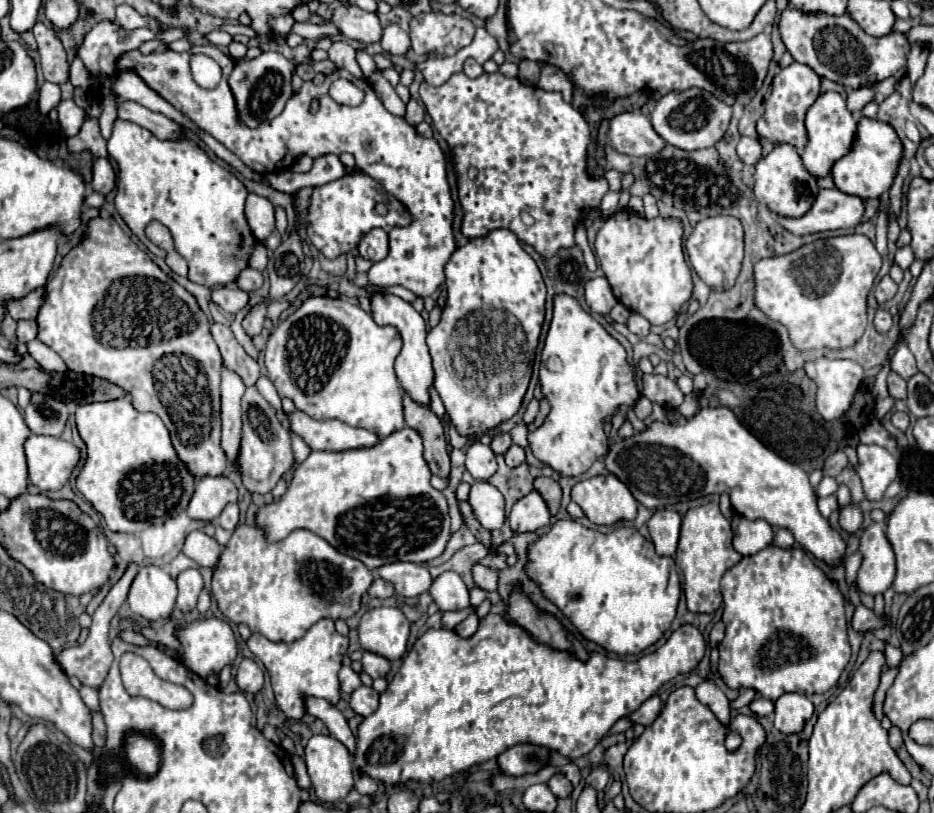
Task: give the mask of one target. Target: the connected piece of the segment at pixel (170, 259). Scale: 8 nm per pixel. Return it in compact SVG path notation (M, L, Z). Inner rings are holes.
M168 251L168 255L166 255L166 263L168 263L168 267L174 271L174 273L178 273L178 275L186 275L186 261L184 261L184 257L180 257L176 251Z

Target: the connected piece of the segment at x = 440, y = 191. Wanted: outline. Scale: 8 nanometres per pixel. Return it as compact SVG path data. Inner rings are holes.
M202 45L202 47L194 47L192 53L176 53L172 49L164 49L164 51L154 51L150 55L140 53L138 49L124 53L122 57L116 59L116 71L134 71L138 73L138 77L150 87L154 89L162 99L166 99L168 103L172 103L178 111L182 111L184 115L188 115L200 129L204 129L206 133L210 133L216 141L220 141L226 149L230 149L232 153L236 153L240 157L240 161L244 165L248 165L252 171L256 173L266 173L266 171L282 171L286 167L290 167L300 155L310 155L310 157L318 157L324 153L352 153L356 159L356 167L360 167L362 171L366 171L370 177L374 177L376 181L382 183L382 187L394 195L410 213L412 213L412 223L408 227L394 227L390 231L390 251L388 257L384 259L384 265L372 265L368 271L368 279L372 285L378 287L394 287L394 285L402 285L406 289L410 289L412 293L416 293L418 297L430 297L442 283L444 283L444 265L448 263L448 257L452 257L452 253L456 251L456 241L454 241L454 231L452 231L452 223L454 223L454 201L450 195L450 185L446 179L446 159L444 153L438 145L436 139L426 139L422 137L404 117L394 117L380 101L380 97L374 93L372 85L368 81L356 79L352 77L352 73L348 73L346 69L338 69L330 75L326 75L324 83L320 87L312 85L312 83L304 83L304 87L300 89L298 95L294 95L292 99L286 103L284 111L274 117L272 121L264 121L260 127L256 129L248 129L238 125L236 121L236 105L234 105L234 97L232 91L228 87L228 73L234 69L234 61L224 55L218 47L214 45ZM192 53L204 53L212 59L216 59L216 63L222 67L222 81L218 87L214 89L204 89L200 87L194 79L192 79L192 71L190 71L190 55ZM338 77L344 77L348 81L352 81L354 85L358 85L360 89L364 89L366 97L362 101L362 105L358 107L346 107L346 105L338 105L330 95L328 89L332 85L332 81L336 81ZM308 97L308 101L318 99L320 109L318 113L310 113L308 105L302 105L300 101L304 101Z

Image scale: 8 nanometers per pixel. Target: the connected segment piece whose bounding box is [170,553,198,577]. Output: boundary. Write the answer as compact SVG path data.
M180 553L180 555L170 563L170 567L172 567L170 575L176 577L176 575L178 575L180 571L184 571L184 569L198 569L198 563L192 561L192 559L188 559L184 553Z

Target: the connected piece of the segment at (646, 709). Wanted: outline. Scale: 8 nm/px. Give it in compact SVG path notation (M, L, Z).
M654 695L654 697L646 699L646 701L640 705L640 709L636 709L636 711L630 715L630 719L632 719L634 723L652 725L652 721L656 721L656 717L660 715L660 709L664 709L664 703L660 701L658 695Z

